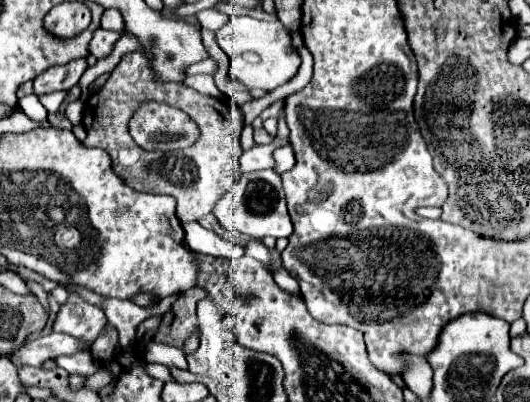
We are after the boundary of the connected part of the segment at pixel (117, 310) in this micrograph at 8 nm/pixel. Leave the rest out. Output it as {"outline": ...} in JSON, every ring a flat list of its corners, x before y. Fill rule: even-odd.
{"outline":[[77,289,77,293,87,301,87,303,93,303,93,305,101,305,105,315,107,315,107,321,119,331,119,345,123,349,127,347,133,347,135,345,135,333,137,333,137,327,139,327,139,321,145,321,147,317,151,315,163,315,171,303,179,298,178,294,165,297,161,301,161,305,157,307,151,307,151,309,143,309,143,307,137,307,133,305,131,301,121,301,121,299,109,299,109,297,101,297,101,295,95,295,87,289]]}

